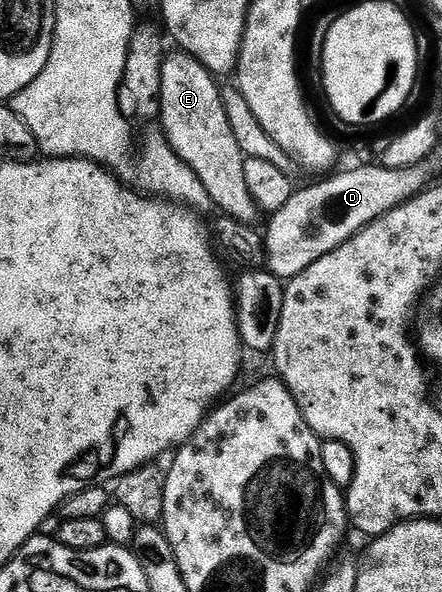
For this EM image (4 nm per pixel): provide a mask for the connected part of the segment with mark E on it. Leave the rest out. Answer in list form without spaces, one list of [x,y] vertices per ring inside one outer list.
[[[186,54],[168,55],[163,61],[161,70],[161,90],[157,112],[163,115],[161,131],[174,150],[201,178],[201,186],[209,190],[209,198],[216,209],[220,208],[224,217],[238,220],[240,224],[254,225],[255,219],[261,216],[259,207],[253,202],[253,194],[249,194],[249,186],[245,183],[245,153],[237,142],[223,106],[223,95],[220,87],[215,86],[216,77],[203,67],[203,63]]]

